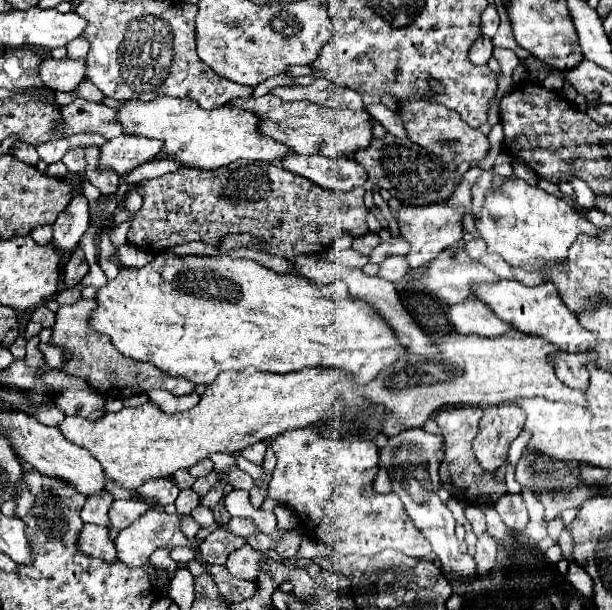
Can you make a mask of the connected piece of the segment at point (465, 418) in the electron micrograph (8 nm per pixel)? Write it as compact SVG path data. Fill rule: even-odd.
M448 407L448 409L442 409L436 415L436 423L438 423L438 427L442 431L442 437L444 437L444 443L446 443L446 457L440 465L440 481L442 481L442 487L464 505L494 503L498 497L506 495L506 487L494 483L492 473L484 471L478 465L478 461L472 453L470 441L478 433L480 417L482 417L480 407Z

